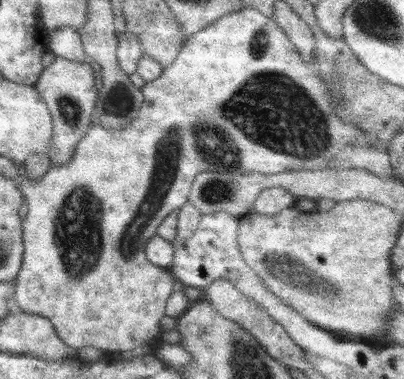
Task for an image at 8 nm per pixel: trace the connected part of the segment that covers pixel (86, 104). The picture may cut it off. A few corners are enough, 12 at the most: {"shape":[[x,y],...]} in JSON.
{"shape":[[51,56],[34,87],[53,121],[51,166],[71,160],[98,97],[89,60]]}

